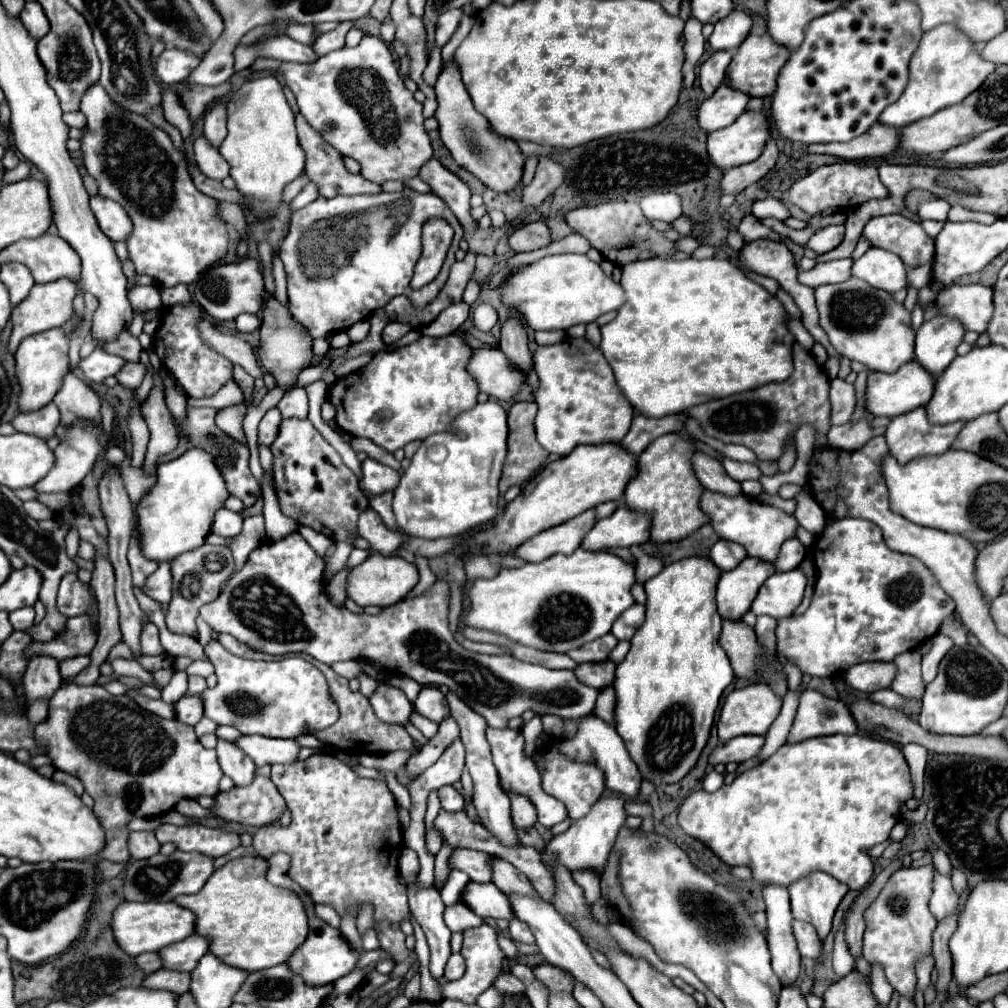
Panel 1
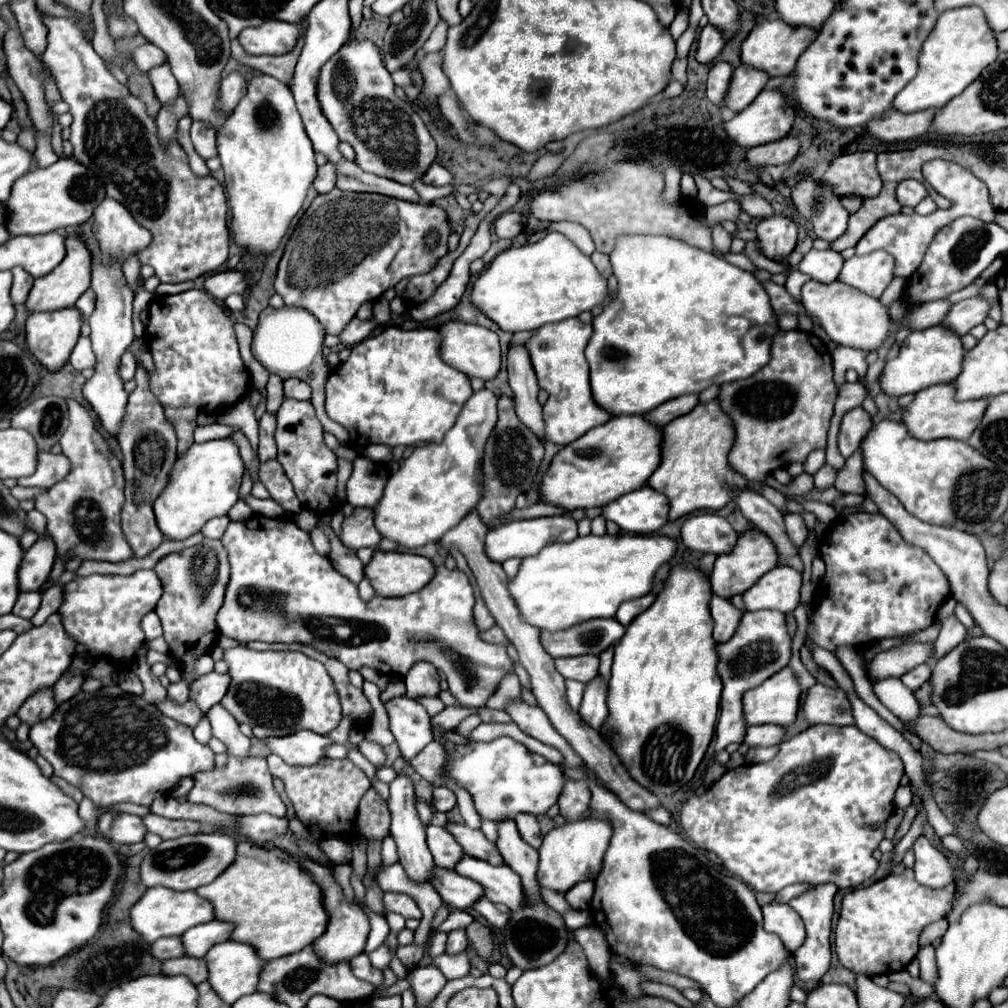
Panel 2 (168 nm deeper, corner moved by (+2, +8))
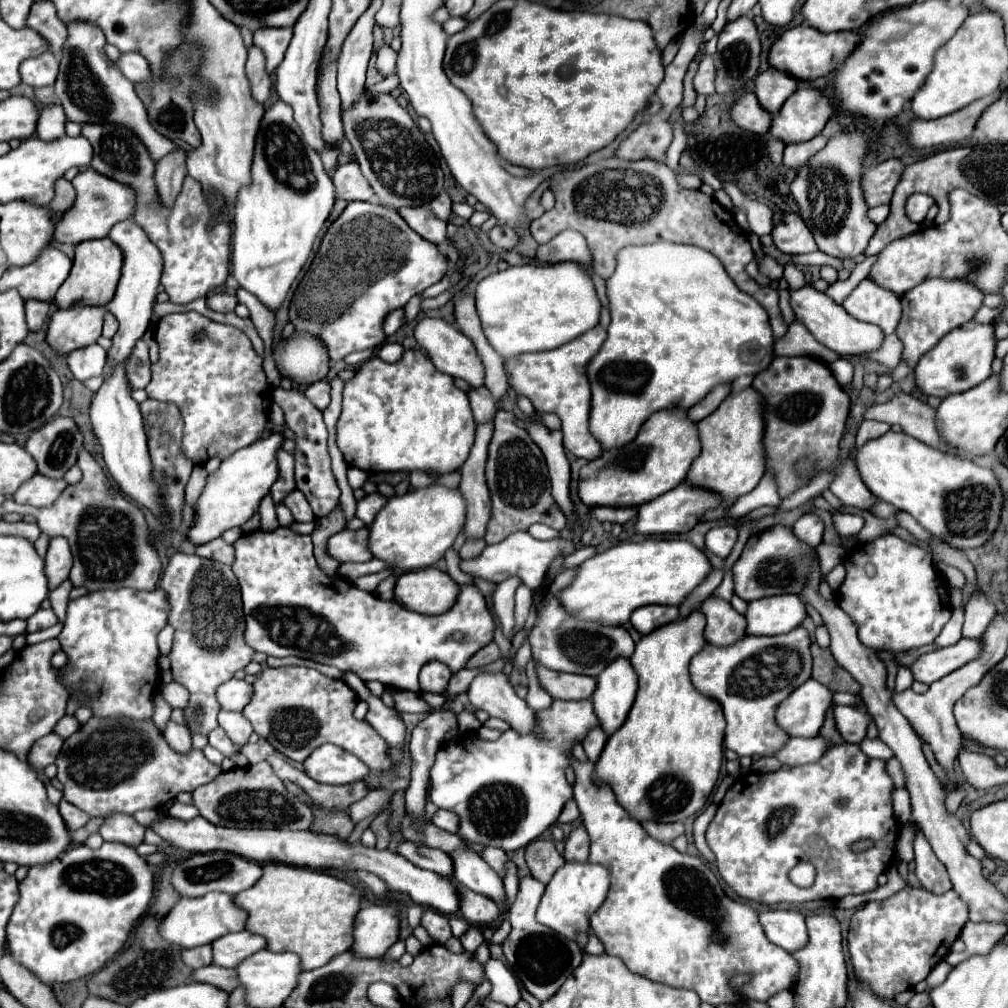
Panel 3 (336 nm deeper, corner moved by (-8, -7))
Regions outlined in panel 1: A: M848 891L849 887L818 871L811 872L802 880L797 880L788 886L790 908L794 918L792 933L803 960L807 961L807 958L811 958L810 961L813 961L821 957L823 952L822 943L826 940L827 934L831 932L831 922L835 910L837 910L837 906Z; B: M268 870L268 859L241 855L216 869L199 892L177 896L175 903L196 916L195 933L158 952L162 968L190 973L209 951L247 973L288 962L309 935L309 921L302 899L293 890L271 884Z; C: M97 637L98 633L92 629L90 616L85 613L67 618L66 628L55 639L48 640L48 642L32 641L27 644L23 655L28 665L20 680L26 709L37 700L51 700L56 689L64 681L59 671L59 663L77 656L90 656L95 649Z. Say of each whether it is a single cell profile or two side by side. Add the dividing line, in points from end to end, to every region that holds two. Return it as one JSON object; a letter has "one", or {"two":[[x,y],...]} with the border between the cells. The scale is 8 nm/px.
{"A":{"two":[[794,919],[809,923],[822,942]]},"B":{"two":[[194,933],[205,935],[210,939],[210,950]]},"C":{"two":[[28,663],[33,657],[41,654],[49,655],[58,663]]}}

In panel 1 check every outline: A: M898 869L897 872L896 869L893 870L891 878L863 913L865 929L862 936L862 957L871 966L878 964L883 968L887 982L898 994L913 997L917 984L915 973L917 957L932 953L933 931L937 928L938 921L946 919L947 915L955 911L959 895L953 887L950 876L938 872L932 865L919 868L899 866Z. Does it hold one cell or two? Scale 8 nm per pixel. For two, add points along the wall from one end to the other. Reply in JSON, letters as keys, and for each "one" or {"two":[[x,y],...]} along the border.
{"A":{"two":[[935,869],[931,878],[932,891],[928,907],[937,921]]}}

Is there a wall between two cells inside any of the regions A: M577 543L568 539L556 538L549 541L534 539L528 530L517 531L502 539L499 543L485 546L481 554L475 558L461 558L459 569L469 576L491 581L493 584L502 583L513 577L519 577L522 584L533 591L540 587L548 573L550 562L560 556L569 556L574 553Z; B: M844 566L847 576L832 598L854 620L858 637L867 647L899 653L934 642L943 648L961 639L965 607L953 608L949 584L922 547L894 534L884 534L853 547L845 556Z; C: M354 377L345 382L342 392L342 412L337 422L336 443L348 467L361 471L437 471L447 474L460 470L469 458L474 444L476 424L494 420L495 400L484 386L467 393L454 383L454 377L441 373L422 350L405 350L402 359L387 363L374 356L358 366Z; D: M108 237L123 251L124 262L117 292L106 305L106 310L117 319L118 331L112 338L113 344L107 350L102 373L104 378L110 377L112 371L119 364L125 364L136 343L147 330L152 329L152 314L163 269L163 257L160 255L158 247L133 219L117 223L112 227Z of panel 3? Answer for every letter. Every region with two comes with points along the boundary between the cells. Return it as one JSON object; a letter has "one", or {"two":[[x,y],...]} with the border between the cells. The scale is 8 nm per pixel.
{"A":"one","B":{"two":[[953,608],[950,617],[934,639],[935,641]]},"C":{"two":[[467,393],[470,409],[475,424]]},"D":"one"}

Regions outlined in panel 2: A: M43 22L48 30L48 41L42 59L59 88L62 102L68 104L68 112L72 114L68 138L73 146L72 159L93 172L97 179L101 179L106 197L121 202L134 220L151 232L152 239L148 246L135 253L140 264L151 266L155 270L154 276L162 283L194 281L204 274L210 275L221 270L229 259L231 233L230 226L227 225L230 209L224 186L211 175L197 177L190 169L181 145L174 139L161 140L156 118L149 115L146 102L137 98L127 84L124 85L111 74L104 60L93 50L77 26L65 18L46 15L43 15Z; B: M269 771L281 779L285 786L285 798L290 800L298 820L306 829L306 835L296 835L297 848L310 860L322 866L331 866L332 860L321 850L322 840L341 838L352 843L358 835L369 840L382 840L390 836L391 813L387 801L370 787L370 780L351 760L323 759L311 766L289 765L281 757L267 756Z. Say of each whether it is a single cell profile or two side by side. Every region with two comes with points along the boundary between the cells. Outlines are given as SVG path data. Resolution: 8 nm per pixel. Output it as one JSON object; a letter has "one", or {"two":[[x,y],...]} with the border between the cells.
{"A":"one","B":{"two":[[370,787],[360,798],[357,806],[355,822],[358,834]]}}

